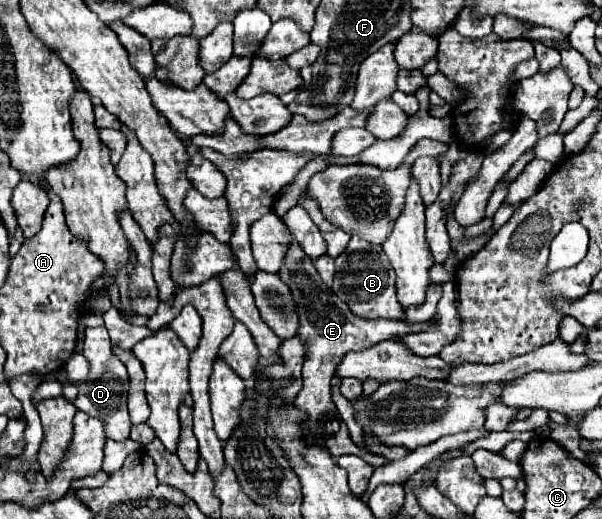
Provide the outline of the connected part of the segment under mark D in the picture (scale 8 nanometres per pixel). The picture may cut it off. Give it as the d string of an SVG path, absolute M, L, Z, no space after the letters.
M85 328L85 352L83 356L89 362L89 374L79 384L79 396L75 398L77 410L99 418L105 428L105 436L113 440L127 440L131 430L131 418L127 412L127 392L129 376L121 360L111 352L111 340L105 328Z

